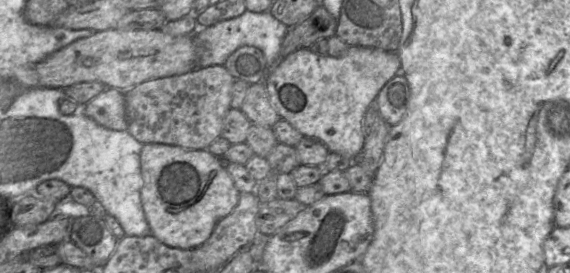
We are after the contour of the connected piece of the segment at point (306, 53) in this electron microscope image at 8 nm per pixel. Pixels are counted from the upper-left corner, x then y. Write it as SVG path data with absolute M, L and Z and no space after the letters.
M349 46L347 53L341 57L317 54L309 48L299 48L269 72L263 83L272 106L282 119L288 121L305 137L324 143L330 152L354 160L359 157L367 137L363 128L363 118L368 108L375 105L382 88L396 76L400 67L401 59L397 52L372 47Z

